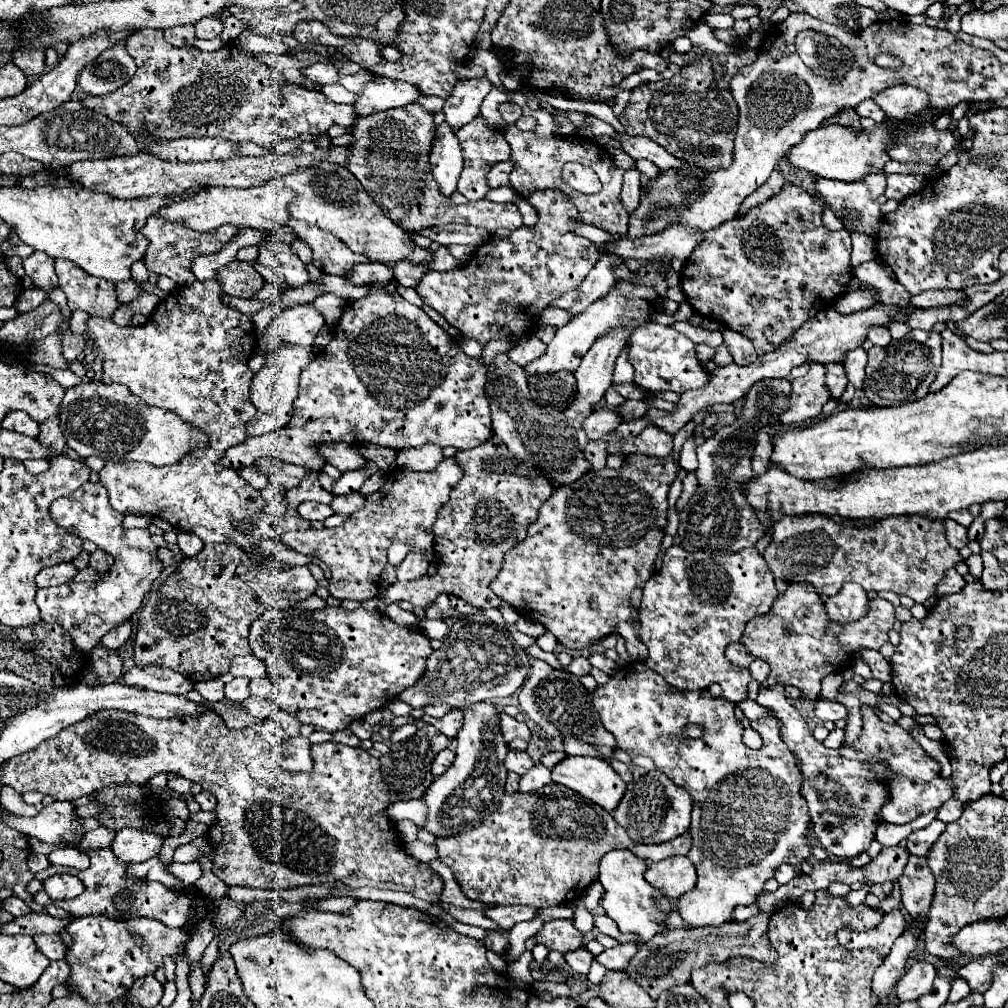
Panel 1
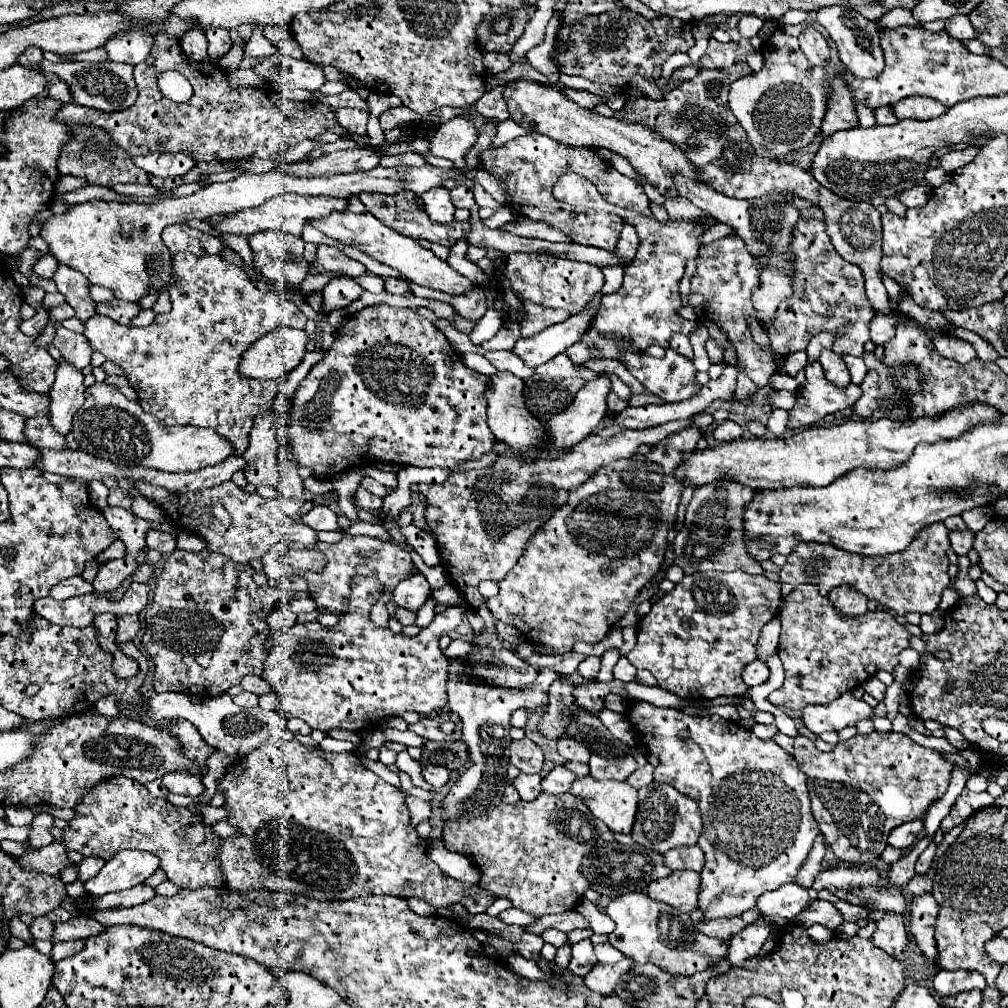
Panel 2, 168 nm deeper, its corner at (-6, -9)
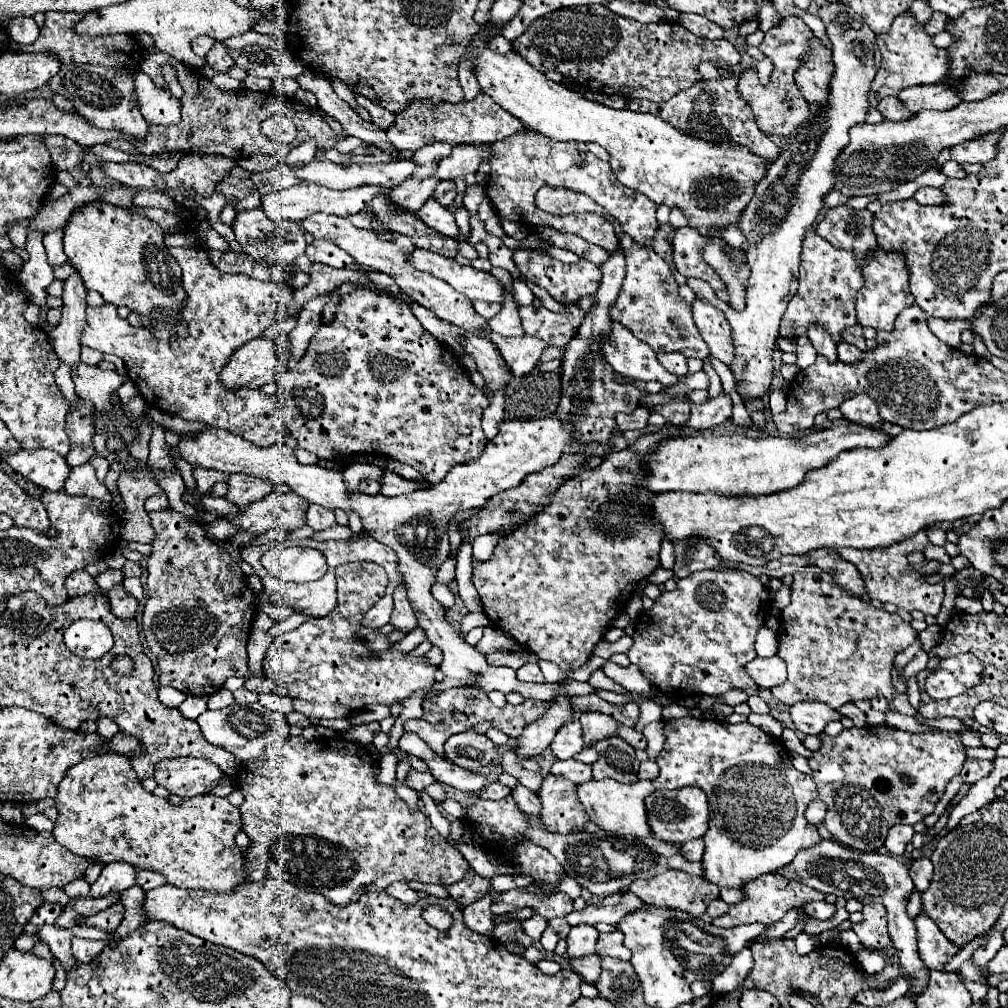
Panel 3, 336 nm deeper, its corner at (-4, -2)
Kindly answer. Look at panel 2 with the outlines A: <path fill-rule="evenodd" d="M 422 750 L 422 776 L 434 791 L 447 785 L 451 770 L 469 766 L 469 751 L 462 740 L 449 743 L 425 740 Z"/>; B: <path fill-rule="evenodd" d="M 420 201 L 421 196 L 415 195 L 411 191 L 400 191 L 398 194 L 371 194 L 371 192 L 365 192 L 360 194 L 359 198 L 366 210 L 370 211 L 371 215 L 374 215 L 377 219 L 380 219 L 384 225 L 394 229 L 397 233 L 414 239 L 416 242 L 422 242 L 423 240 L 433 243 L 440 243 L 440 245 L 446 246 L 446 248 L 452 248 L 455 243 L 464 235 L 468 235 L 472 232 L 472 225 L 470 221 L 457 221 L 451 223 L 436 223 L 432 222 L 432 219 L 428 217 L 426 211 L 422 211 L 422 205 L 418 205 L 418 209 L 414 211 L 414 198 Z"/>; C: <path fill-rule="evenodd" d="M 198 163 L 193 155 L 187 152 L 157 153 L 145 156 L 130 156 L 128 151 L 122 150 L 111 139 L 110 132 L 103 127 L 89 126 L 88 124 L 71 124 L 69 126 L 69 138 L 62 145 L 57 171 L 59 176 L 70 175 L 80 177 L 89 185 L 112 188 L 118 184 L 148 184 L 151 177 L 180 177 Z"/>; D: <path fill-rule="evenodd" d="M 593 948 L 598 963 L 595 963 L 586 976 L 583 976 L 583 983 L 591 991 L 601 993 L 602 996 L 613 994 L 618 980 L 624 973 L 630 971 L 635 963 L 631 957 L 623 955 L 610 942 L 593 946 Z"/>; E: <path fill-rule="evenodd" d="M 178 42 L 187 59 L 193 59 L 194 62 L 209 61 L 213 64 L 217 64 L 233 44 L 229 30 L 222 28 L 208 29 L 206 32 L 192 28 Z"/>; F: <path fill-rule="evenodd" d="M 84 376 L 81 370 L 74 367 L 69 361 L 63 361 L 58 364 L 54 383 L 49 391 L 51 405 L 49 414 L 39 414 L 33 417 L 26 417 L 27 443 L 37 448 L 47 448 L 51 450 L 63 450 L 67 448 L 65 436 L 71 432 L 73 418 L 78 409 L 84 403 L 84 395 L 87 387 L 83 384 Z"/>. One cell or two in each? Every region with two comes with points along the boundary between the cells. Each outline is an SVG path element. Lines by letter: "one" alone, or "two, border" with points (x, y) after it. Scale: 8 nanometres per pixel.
A: two, border (423, 768), (428, 764), (435, 764), (446, 766), (450, 770)
B: one
C: two, border (133, 156), (133, 161), (151, 176)
D: two, border (624, 955), (613, 963), (598, 962)
E: two, border (205, 32), (205, 39), (207, 41), (206, 52), (209, 60)
F: two, border (49, 414), (49, 423), (64, 436)

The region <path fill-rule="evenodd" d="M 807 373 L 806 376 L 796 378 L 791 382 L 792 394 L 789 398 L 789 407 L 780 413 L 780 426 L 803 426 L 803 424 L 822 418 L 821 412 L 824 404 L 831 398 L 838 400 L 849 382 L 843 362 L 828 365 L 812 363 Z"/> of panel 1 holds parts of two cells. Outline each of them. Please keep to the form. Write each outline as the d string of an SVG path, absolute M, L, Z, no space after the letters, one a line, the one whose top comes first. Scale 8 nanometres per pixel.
M834 362L825 365L826 368L826 386L831 392L832 399L838 400L848 385L848 377L846 376L843 362Z
M812 363L807 373L806 376L796 378L791 382L792 394L789 398L789 407L780 413L780 426L803 426L803 424L809 424L809 422L822 418L822 408L832 398L826 386L825 365Z

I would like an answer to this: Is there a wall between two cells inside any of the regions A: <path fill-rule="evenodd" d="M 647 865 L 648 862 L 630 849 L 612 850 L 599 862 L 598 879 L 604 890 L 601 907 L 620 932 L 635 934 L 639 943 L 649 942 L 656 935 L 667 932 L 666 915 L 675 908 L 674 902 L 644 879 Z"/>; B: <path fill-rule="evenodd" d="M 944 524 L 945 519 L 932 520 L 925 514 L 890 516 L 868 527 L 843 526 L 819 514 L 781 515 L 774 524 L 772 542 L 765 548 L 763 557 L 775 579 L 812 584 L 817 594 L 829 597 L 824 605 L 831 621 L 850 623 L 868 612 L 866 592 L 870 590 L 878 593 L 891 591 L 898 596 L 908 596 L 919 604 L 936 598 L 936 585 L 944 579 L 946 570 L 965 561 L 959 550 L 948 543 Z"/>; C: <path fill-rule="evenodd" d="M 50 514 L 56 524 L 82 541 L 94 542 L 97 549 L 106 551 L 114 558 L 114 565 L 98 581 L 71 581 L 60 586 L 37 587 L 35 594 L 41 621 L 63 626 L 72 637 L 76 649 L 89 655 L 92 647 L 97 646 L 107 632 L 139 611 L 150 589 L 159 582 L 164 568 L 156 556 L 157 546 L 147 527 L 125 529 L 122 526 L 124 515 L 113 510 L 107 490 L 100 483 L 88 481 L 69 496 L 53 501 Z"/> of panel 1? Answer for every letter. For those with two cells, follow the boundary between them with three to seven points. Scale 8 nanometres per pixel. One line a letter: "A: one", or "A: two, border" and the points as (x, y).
A: one
B: two, border (866, 591), (859, 583), (846, 581), (835, 593), (828, 596)
C: one

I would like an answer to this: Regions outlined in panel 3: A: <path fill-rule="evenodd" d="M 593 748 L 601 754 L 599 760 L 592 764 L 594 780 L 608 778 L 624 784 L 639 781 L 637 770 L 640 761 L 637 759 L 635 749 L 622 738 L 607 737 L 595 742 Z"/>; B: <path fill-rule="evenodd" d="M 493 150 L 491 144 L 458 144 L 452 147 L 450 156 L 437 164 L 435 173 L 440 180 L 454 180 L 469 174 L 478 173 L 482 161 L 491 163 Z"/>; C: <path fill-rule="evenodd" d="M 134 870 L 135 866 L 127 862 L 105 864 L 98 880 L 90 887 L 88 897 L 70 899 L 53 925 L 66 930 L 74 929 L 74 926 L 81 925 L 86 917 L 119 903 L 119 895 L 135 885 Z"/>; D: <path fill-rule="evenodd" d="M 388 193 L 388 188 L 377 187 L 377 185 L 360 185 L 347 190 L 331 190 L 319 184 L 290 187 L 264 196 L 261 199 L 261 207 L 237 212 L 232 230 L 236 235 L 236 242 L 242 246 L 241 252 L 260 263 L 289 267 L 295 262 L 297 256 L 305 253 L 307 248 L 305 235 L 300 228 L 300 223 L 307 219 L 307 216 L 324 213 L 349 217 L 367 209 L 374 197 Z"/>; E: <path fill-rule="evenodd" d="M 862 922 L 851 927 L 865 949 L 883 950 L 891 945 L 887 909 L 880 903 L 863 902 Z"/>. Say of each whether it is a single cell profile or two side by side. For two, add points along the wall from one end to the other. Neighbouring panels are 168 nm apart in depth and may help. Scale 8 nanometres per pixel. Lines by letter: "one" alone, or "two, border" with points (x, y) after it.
A: one
B: one
C: two, border (89, 895), (101, 897), (112, 892), (118, 895)
D: two, border (261, 206), (261, 209), (271, 219), (297, 222), (299, 224)
E: one

